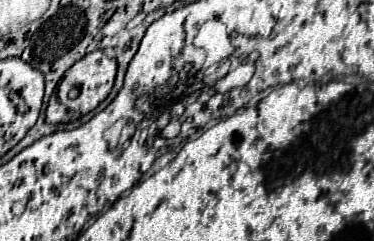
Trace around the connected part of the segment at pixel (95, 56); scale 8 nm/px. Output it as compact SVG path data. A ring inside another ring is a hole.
M93 51L89 55L85 55L83 59L79 59L75 65L71 65L63 79L59 81L57 89L53 91L49 103L47 103L47 123L69 123L75 121L87 113L91 113L111 91L113 81L115 81L115 73L117 73L117 61L109 59L103 51Z

